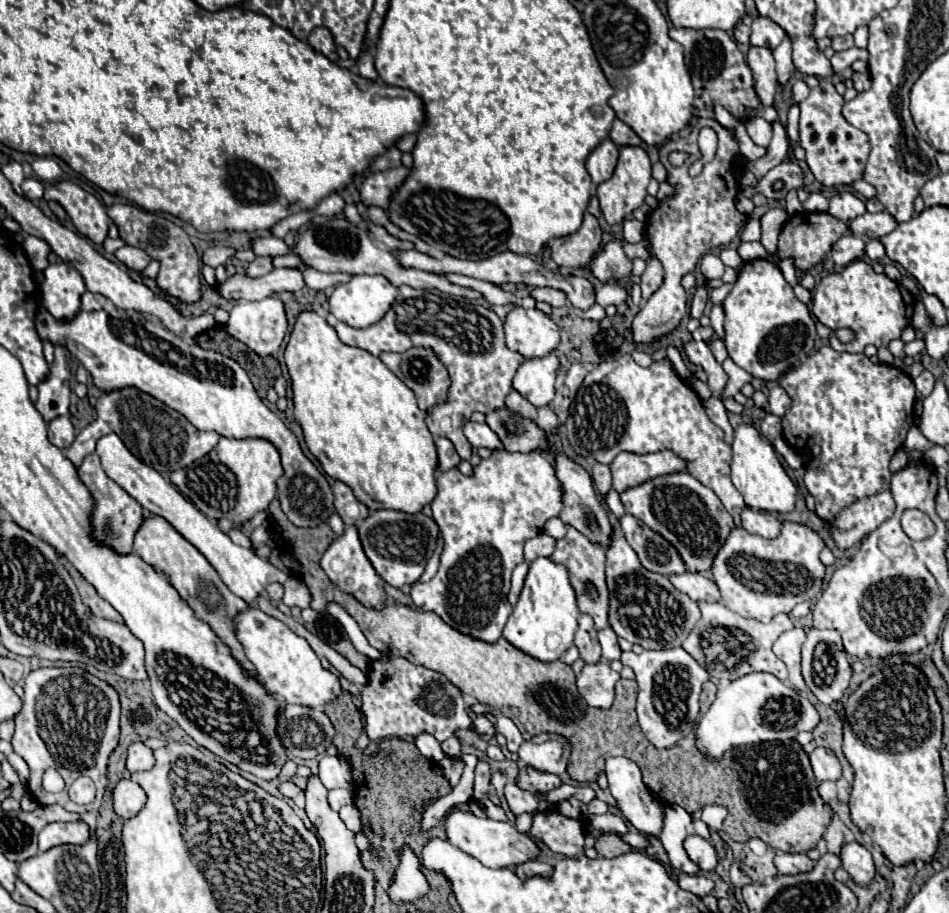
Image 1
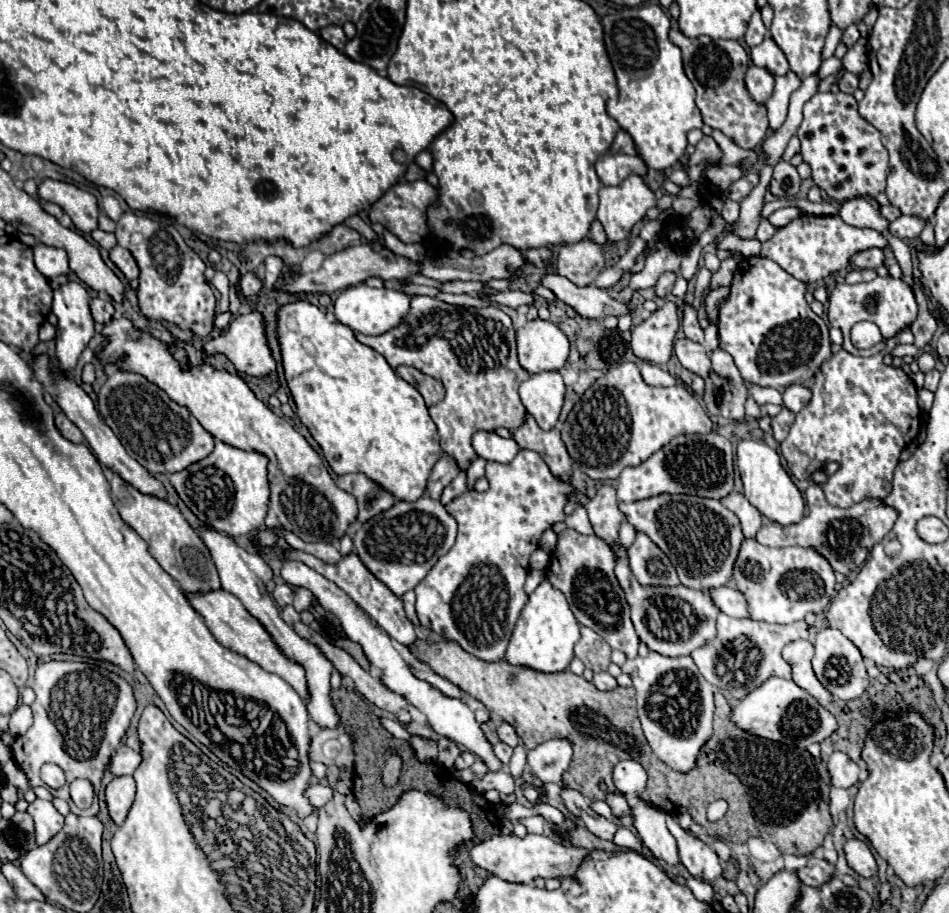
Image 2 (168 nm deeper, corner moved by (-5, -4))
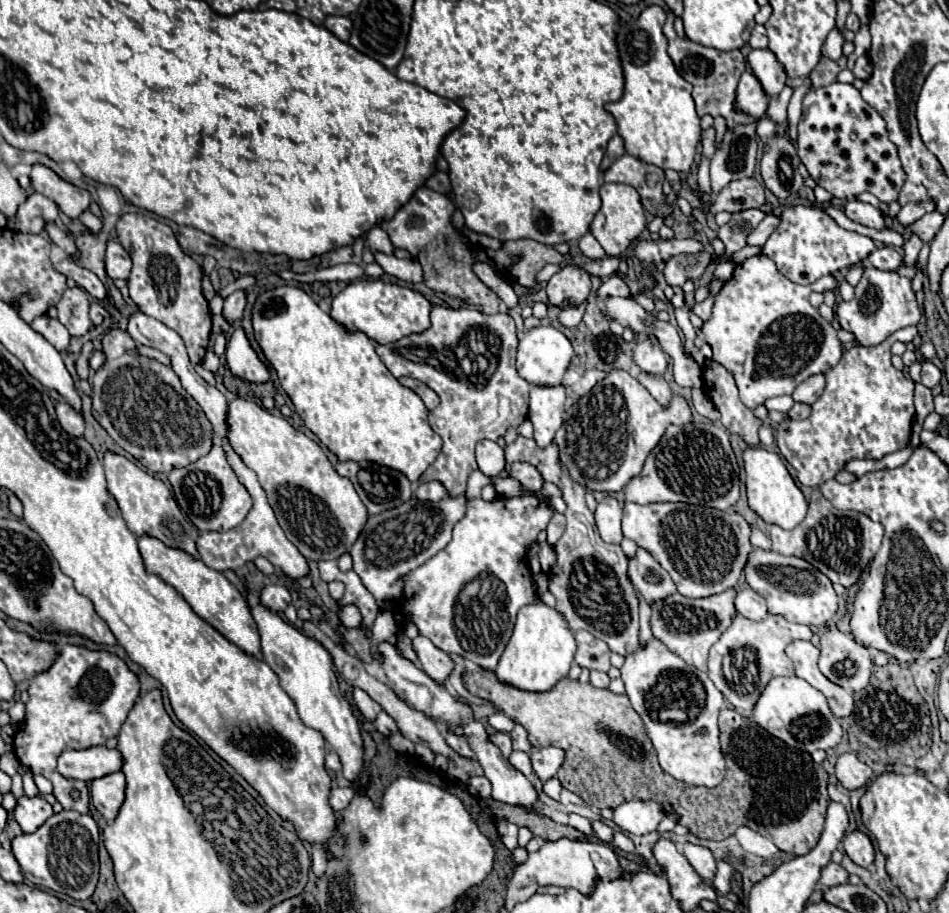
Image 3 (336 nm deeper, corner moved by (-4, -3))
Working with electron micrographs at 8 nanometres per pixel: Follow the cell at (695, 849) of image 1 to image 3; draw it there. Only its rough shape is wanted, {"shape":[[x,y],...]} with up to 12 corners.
{"shape":[[683,843],[681,853],[705,881],[715,877],[715,857],[707,847]]}

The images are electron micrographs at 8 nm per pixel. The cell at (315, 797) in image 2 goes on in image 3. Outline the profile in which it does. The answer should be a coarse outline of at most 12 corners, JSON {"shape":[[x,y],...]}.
{"shape":[[333,787],[329,805],[345,809],[355,795],[353,787]]}

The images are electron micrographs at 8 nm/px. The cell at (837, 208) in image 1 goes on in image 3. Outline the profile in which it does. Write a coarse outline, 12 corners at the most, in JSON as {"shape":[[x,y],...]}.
{"shape":[[851,199],[845,215],[871,229],[885,229],[883,213],[863,201]]}

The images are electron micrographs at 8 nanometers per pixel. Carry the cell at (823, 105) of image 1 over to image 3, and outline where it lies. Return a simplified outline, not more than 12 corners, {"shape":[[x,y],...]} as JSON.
{"shape":[[853,85],[805,95],[797,155],[841,201],[905,183]]}

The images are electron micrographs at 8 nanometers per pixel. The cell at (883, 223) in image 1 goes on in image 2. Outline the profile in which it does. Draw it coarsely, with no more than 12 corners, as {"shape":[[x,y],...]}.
{"shape":[[900,216],[890,232],[900,240],[918,238],[926,220]]}

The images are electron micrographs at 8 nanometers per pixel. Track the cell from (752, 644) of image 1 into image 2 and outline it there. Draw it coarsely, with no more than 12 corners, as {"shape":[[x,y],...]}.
{"shape":[[718,616],[692,652],[700,674],[742,700],[770,676],[790,678],[782,648],[806,622]]}

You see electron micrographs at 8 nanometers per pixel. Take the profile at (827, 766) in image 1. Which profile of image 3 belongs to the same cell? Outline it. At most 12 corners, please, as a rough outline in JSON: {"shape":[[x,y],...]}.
{"shape":[[855,753],[837,757],[835,775],[845,789],[867,785],[873,771]]}

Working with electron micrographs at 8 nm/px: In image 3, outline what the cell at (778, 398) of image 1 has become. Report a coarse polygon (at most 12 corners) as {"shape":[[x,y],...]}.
{"shape":[[811,375],[795,387],[797,403],[813,405],[823,393],[825,377]]}

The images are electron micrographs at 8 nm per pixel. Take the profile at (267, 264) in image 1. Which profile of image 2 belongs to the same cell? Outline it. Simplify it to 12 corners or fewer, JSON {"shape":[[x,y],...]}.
{"shape":[[252,272],[240,278],[240,294],[252,298],[262,284]]}

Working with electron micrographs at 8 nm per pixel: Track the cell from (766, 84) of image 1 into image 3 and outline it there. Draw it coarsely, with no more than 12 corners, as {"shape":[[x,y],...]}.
{"shape":[[751,71],[741,75],[735,107],[759,119],[767,111],[759,79]]}

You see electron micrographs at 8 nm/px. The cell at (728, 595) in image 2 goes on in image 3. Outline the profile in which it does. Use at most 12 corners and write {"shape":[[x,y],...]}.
{"shape":[[749,587],[737,589],[735,611],[747,619],[767,617],[765,601]]}

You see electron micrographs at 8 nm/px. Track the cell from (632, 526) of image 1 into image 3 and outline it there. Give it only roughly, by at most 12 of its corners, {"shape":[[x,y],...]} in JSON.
{"shape":[[641,547],[629,579],[649,605],[677,591],[671,575]]}

